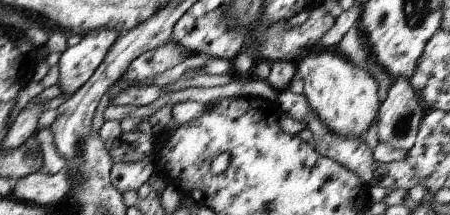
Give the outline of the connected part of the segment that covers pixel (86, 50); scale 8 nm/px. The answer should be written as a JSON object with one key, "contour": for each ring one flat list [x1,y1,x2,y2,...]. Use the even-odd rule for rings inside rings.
{"contour":[[101,28,88,32,79,44,67,47,58,62,59,78,56,84,61,88,60,95,70,97,93,76,118,36,115,31]]}

